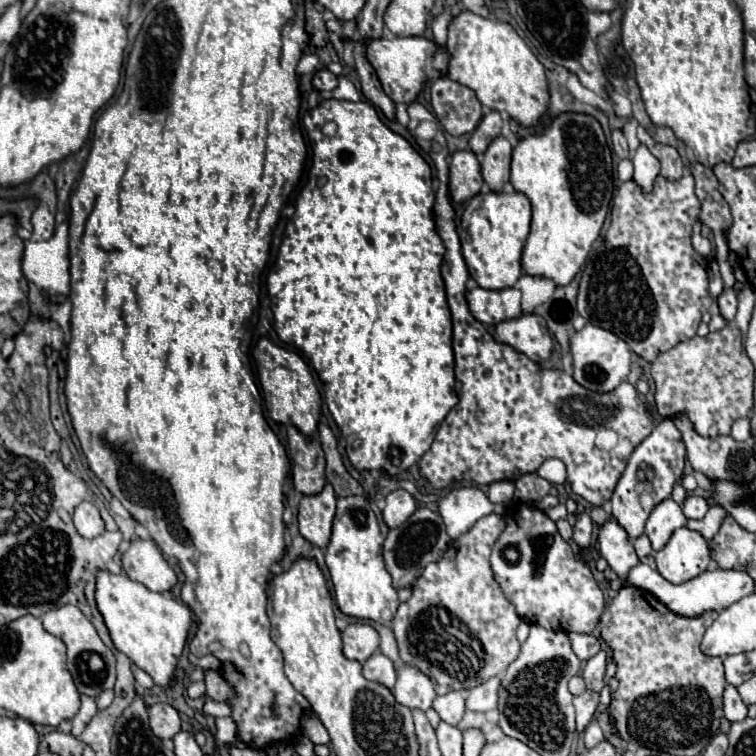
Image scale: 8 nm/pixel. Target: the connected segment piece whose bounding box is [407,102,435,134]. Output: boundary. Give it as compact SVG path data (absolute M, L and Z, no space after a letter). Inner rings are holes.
M419 102L409 104L407 112L409 112L409 116L411 116L411 122L409 122L409 132L411 132L411 134L415 134L415 128L417 128L417 124L419 124L421 120L435 120L435 116L429 114L429 112L425 110L425 106L421 106Z

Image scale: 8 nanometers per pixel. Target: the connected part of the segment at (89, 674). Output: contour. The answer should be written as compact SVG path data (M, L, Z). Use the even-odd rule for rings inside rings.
M63 606L47 612L43 618L43 626L49 634L61 638L67 644L67 670L73 676L73 682L79 694L89 698L99 698L103 690L111 690L115 682L115 656L99 638L95 626L85 618L85 614L77 606Z

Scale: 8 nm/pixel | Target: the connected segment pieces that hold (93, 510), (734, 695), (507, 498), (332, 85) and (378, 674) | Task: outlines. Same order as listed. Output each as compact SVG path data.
M93 502L79 504L73 514L73 522L75 522L77 532L85 538L95 538L105 532L105 520L101 518L101 514Z
M727 686L725 688L723 712L725 712L725 718L729 722L743 722L747 718L747 706L743 704L743 700L741 700L741 696L739 696L735 686Z
M493 482L493 484L487 488L487 496L489 496L489 500L491 500L493 504L511 502L513 490L515 490L515 484L513 484L513 482Z
M321 68L321 70L317 70L317 72L315 72L313 86L315 86L319 92L323 92L323 90L331 92L331 90L335 90L335 88L337 88L337 76L335 76L335 74L331 74L327 68Z
M375 652L365 664L363 664L363 676L367 680L373 680L373 682L379 682L383 686L387 686L389 690L393 690L395 686L395 668L393 668L393 662L383 656L381 652Z

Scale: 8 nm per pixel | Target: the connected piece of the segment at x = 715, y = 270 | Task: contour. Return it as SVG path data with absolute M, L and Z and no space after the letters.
M711 258L709 260L709 294L711 294L713 300L717 300L721 292L723 292L723 280L721 280L721 274L719 274L719 266Z

